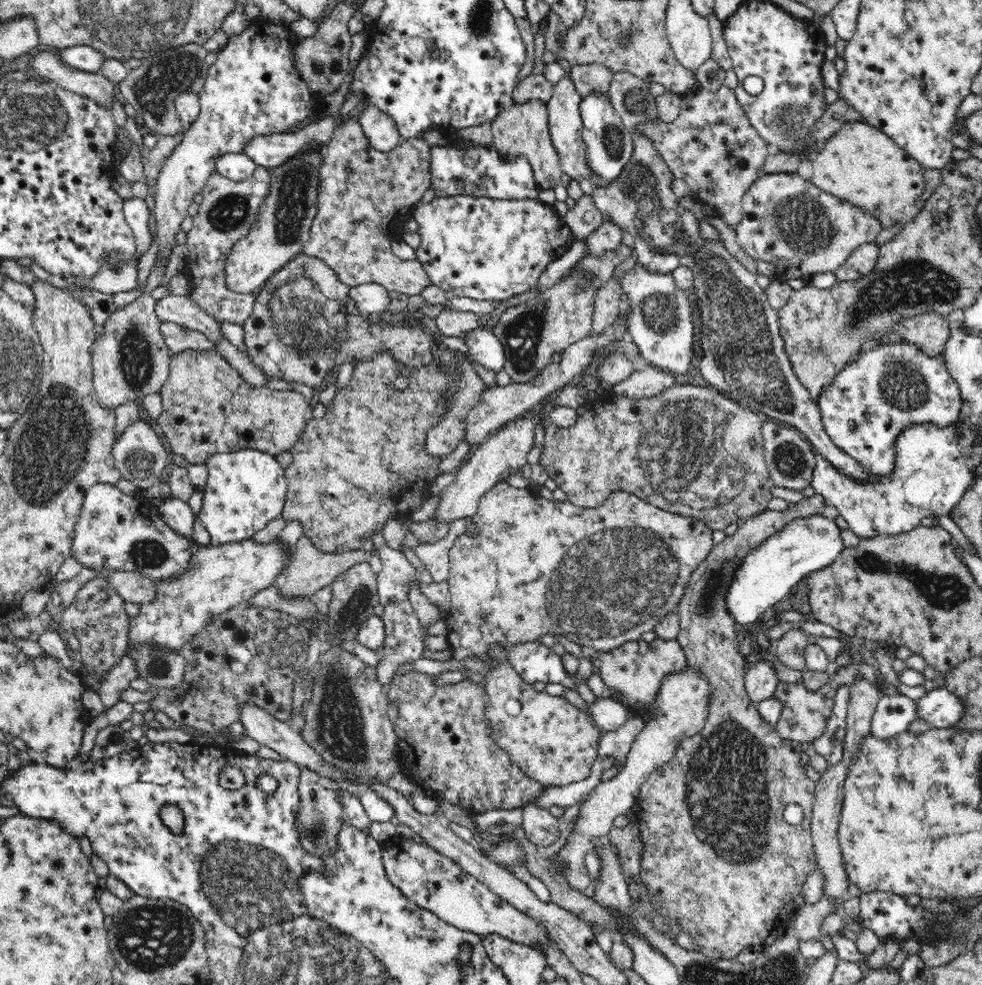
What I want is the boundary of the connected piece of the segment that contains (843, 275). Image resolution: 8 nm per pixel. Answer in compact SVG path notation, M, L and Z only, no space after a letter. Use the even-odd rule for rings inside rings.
M875 243L860 245L856 250L850 252L850 256L844 260L844 264L840 264L833 274L840 281L858 280L874 270L878 252L879 246Z

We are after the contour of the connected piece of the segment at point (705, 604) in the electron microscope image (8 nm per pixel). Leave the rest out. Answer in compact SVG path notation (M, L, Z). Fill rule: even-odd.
M815 494L810 498L804 499L803 502L793 503L793 505L784 511L764 511L763 513L753 516L751 519L745 519L743 524L736 529L732 536L726 536L724 541L713 545L712 550L706 554L706 560L703 560L690 576L686 590L680 598L678 604L678 616L680 619L680 630L676 636L676 641L680 643L684 655L686 655L689 666L697 668L701 674L707 676L711 688L711 701L709 704L709 713L705 720L705 725L694 736L684 739L676 749L674 756L664 763L660 769L655 770L641 785L637 800L638 821L636 826L642 833L644 845L647 847L641 856L641 872L640 879L644 885L648 885L653 894L657 894L657 900L665 904L665 908L669 908L669 916L673 918L680 926L690 935L696 944L702 947L702 953L706 957L716 960L733 959L745 949L753 948L756 952L763 948L770 947L774 941L778 940L782 933L787 929L787 925L792 920L794 911L804 905L803 894L804 883L807 881L809 874L814 872L818 867L814 863L813 855L813 839L811 836L811 818L813 812L813 800L815 797L816 781L809 779L806 775L804 765L801 761L801 753L804 748L803 744L782 738L775 729L774 724L766 722L760 716L756 702L751 702L747 692L745 691L745 662L746 657L739 651L737 647L737 631L735 627L737 622L734 617L727 612L724 600L724 594L736 574L736 568L742 564L744 557L754 548L758 548L769 536L776 534L781 528L784 528L789 522L796 519L805 519L814 515L820 515L825 507L825 500L822 495ZM788 804L797 804L804 809L804 820L796 826L790 826L783 818L783 813Z

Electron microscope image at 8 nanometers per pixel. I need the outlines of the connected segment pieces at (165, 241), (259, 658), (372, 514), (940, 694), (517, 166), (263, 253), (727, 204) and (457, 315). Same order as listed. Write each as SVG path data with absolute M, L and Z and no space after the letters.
M252 25L248 26L244 32L236 34L236 36L231 36L229 38L228 44L224 45L224 48L221 48L217 52L217 61L214 65L209 66L208 74L206 80L204 80L204 86L198 92L200 110L199 115L196 117L196 120L188 125L186 132L183 134L182 140L176 145L176 148L172 151L172 154L166 159L164 166L160 169L160 174L158 176L157 182L155 184L155 208L154 214L156 214L156 222L158 229L158 254L168 254L174 246L174 234L180 232L180 224L182 220L188 216L188 207L192 204L195 194L200 194L208 177L215 171L215 162L226 153L245 153L244 149L247 147L247 144L257 136L268 136L276 134L288 134L294 131L294 128L299 128L302 124L306 122L311 122L314 120L315 113L312 113L311 104L310 104L310 90L308 88L308 83L301 78L298 67L295 66L295 58L293 58L293 46L295 39L290 40L290 38L297 38L295 35L290 36L291 29L286 30L286 27L280 28L252 28Z
M246 605L230 608L183 646L181 655L185 658L185 673L181 685L157 688L158 697L150 701L150 706L165 712L178 724L203 732L218 732L234 724L238 721L240 704L248 704L248 700L266 709L274 718L288 723L292 716L294 678L302 670L308 642L308 632L288 612L260 606L248 608Z
M442 349L442 354L445 356L443 362L449 364L449 373L443 374L437 366L426 366L426 368L418 368L418 370L410 370L410 372L404 372L404 375L408 375L409 388L405 391L396 391L393 389L392 380L393 377L400 376L403 369L397 364L390 354L378 354L374 360L370 362L360 362L360 364L354 365L354 372L350 379L348 386L344 390L337 392L334 396L334 401L328 407L328 412L322 418L316 418L310 416L305 424L304 432L301 434L298 442L291 448L291 454L293 456L293 462L285 469L286 481L287 481L287 493L286 502L283 508L282 519L284 524L286 523L300 523L302 525L302 535L308 537L312 541L314 548L325 553L340 553L354 549L364 549L363 539L371 538L374 534L374 530L382 531L384 522L390 518L402 518L405 515L412 513L420 508L421 504L427 500L428 490L430 484L438 477L438 463L434 456L426 453L424 449L424 442L426 440L426 434L430 428L436 426L444 417L445 404L443 404L443 393L445 391L458 392L462 388L462 362L457 362L453 359L453 355L447 349Z
M944 686L936 687L916 701L916 716L932 728L956 724L964 714L964 703Z
M435 145L431 148L431 187L437 188L440 196L466 195L476 197L492 197L496 200L536 199L539 188L534 183L534 173L526 157L516 157L513 161L502 161L500 153L492 146L490 149L476 145L471 149L460 149L456 146Z
M322 152L302 153L279 167L270 169L271 187L257 212L256 222L229 252L224 264L224 283L234 293L255 293L276 270L302 253L308 242L312 220L316 216L318 168L323 163Z
M725 84L714 92L697 88L694 94L682 98L679 107L679 115L672 124L648 122L640 126L640 133L653 142L675 178L687 182L693 195L714 207L735 232L742 220L742 199L760 178L770 149L746 119L734 90Z
M443 309L434 318L444 337L460 337L467 330L478 329L481 325L490 325L490 322L494 322L492 319L490 315L447 309Z

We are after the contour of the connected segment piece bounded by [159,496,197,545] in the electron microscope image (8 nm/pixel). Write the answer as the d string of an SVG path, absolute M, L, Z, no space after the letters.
M171 496L164 501L164 504L159 508L159 512L168 527L195 545L193 526L197 515L190 509L188 503Z

